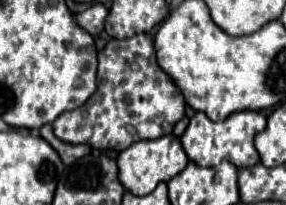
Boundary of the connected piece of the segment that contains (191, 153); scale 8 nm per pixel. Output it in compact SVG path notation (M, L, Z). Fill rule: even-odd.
M242 110L230 114L224 122L212 122L202 112L196 112L190 118L186 132L182 134L180 142L184 152L192 162L198 166L218 166L222 160L232 162L236 168L248 168L260 162L260 156L254 148L254 134L266 126L266 116L254 110Z

